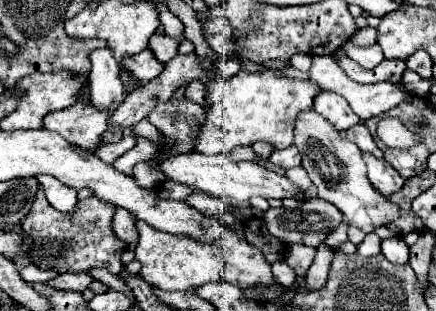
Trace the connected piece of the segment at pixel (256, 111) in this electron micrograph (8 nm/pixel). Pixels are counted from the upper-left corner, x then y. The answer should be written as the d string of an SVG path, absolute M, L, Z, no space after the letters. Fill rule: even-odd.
M265 70L261 74L239 72L231 80L215 77L207 82L211 106L207 106L207 120L199 128L195 148L203 154L229 154L237 146L251 146L255 142L267 142L273 148L289 148L293 144L293 128L299 112L307 112L313 108L313 98L321 92L321 88L313 80L297 80L289 78L277 70Z

